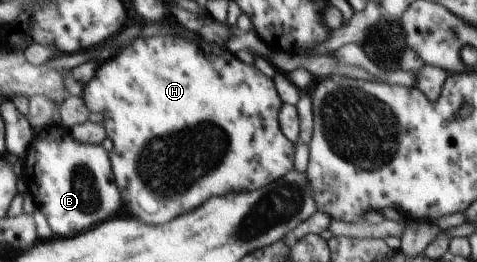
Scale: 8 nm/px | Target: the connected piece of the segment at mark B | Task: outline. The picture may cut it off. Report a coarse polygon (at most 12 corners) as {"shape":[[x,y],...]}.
{"shape":[[62,123],[36,131],[28,190],[69,238],[115,218],[111,152]]}

